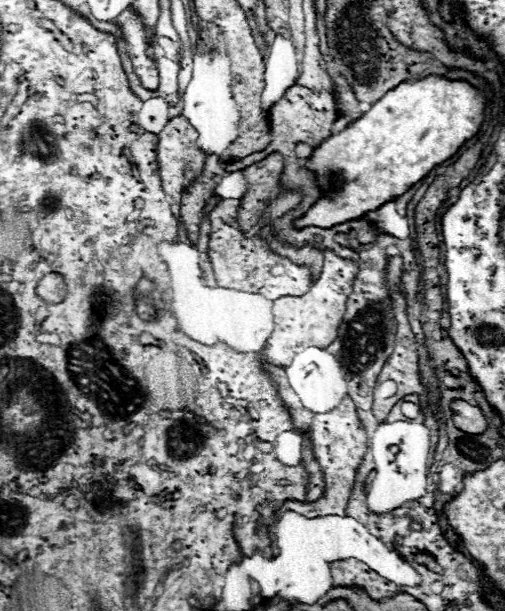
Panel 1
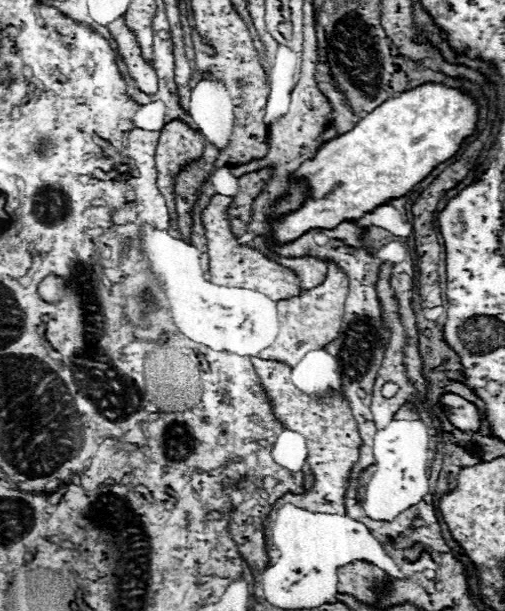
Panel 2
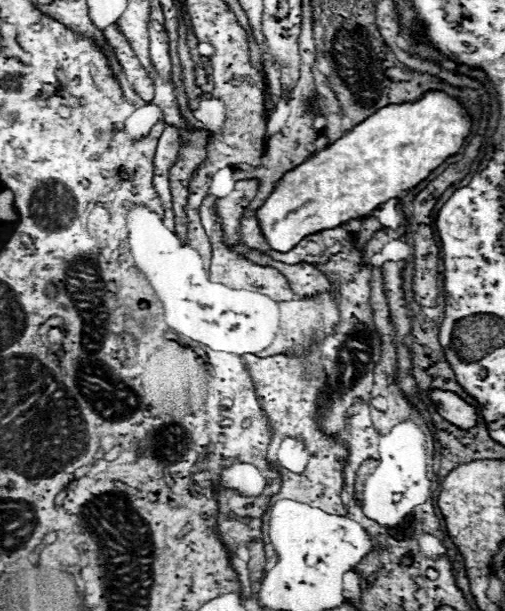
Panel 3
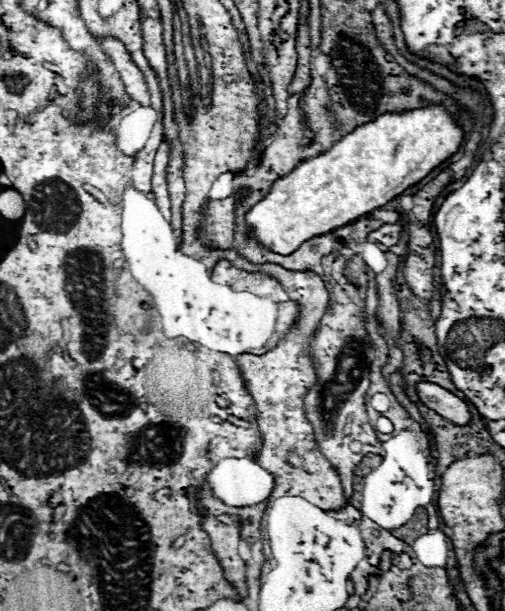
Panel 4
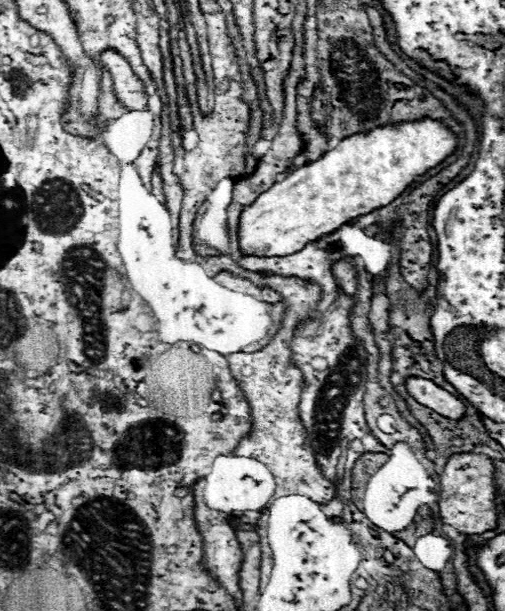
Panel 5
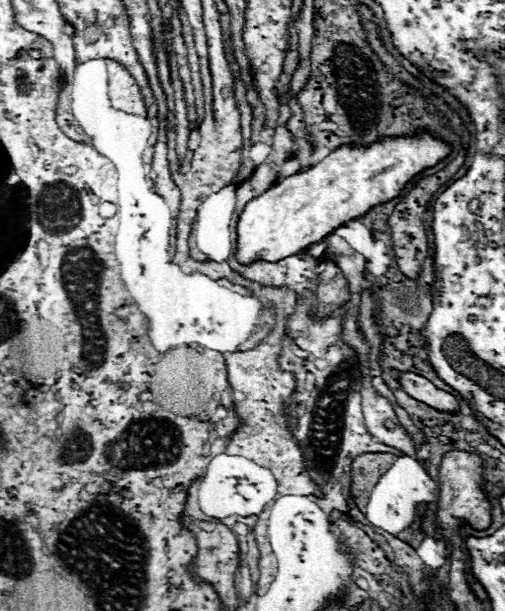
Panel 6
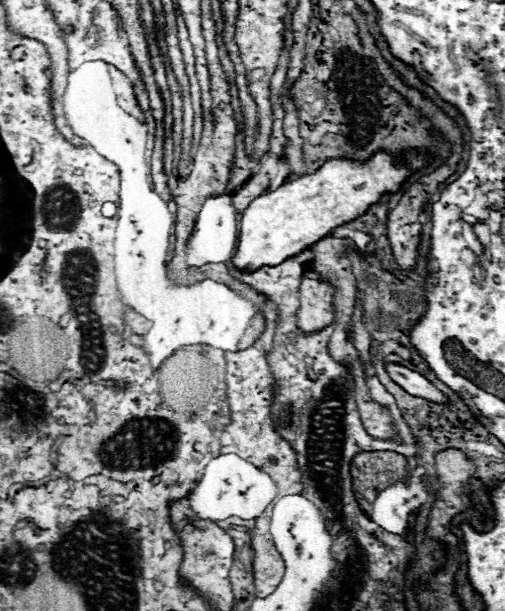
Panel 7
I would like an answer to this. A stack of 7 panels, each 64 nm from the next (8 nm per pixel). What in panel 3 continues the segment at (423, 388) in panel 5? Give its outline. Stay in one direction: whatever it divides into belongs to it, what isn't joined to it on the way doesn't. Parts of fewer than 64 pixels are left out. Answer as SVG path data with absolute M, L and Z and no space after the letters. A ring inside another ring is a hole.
M434 390L430 398L434 400L440 416L450 424L458 428L474 428L478 424L476 408L466 400L462 400L458 394L446 390Z

